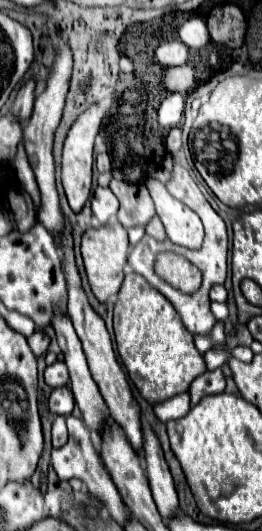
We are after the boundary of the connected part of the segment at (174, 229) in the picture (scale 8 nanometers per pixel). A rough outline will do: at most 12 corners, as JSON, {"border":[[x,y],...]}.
{"border":[[160,180],[146,186],[174,244],[200,248],[200,216]]}

